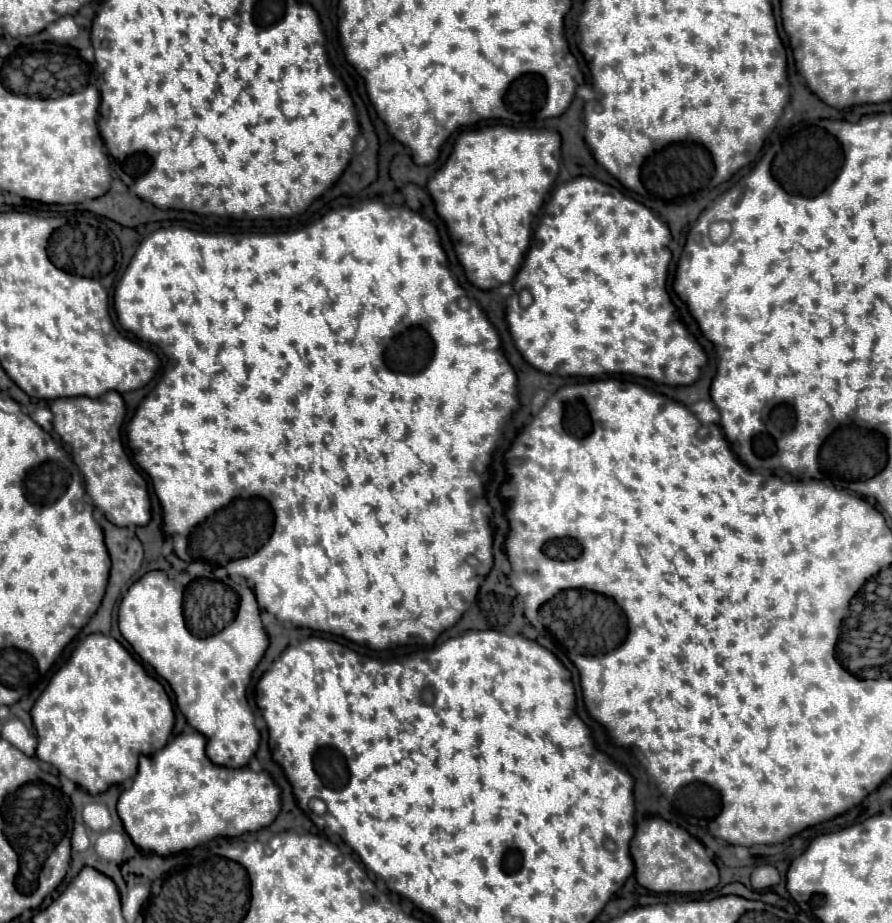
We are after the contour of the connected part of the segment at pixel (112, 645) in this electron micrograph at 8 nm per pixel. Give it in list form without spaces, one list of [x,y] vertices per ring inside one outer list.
[[[91,634],[71,654],[69,662],[51,678],[33,710],[33,726],[37,730],[37,756],[53,764],[63,776],[77,782],[91,794],[105,792],[113,784],[123,784],[137,774],[139,756],[161,750],[175,724],[175,712],[163,684],[139,664],[129,650],[113,636]]]

